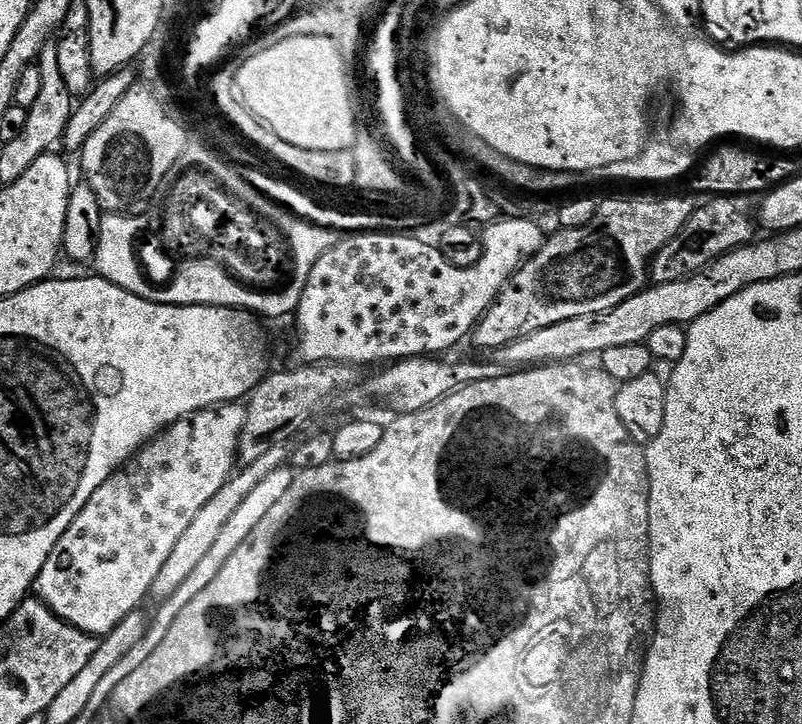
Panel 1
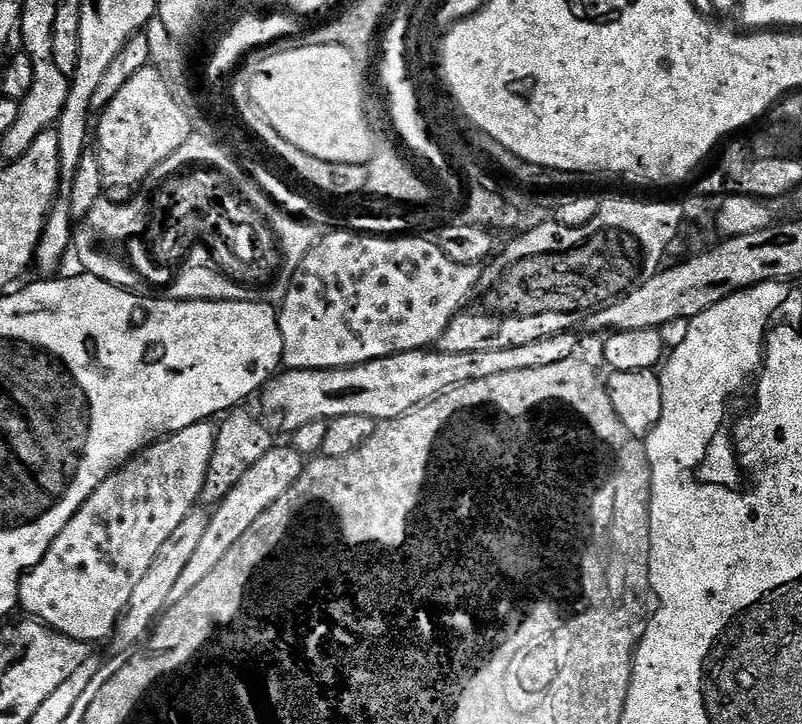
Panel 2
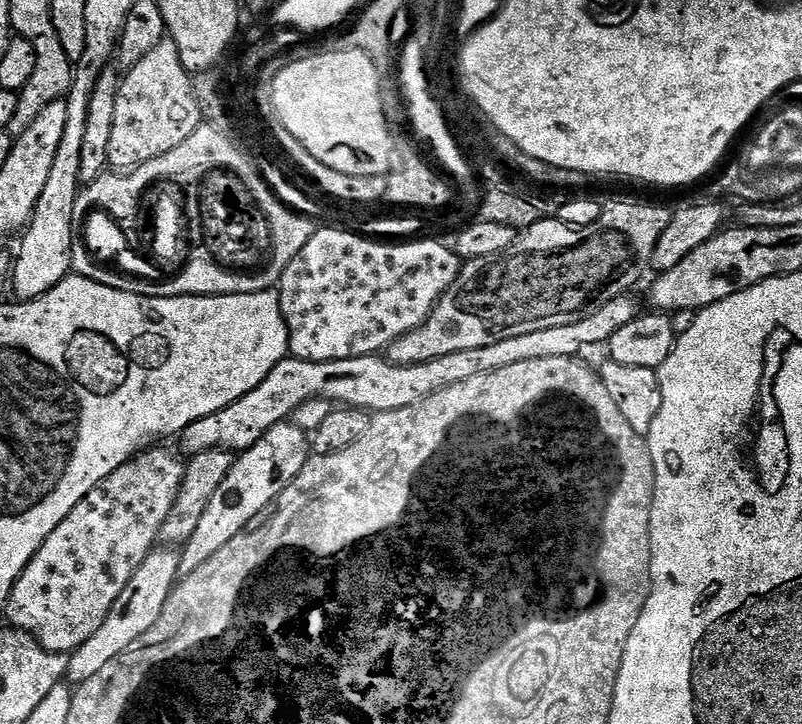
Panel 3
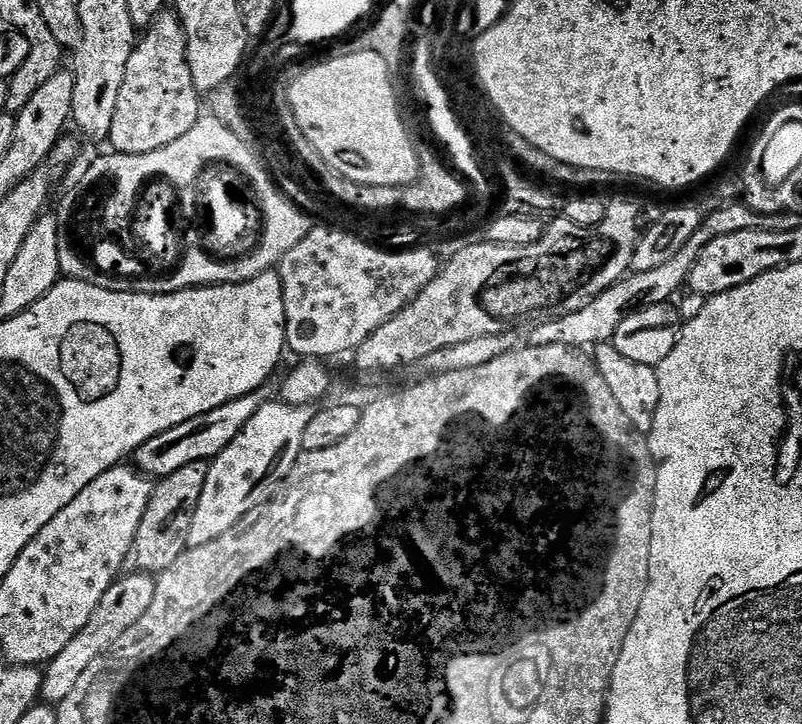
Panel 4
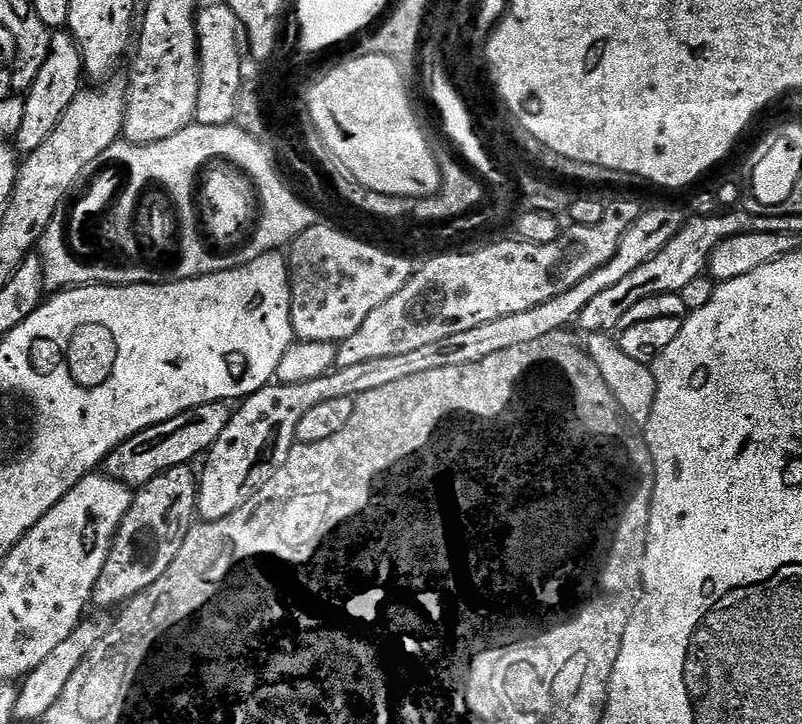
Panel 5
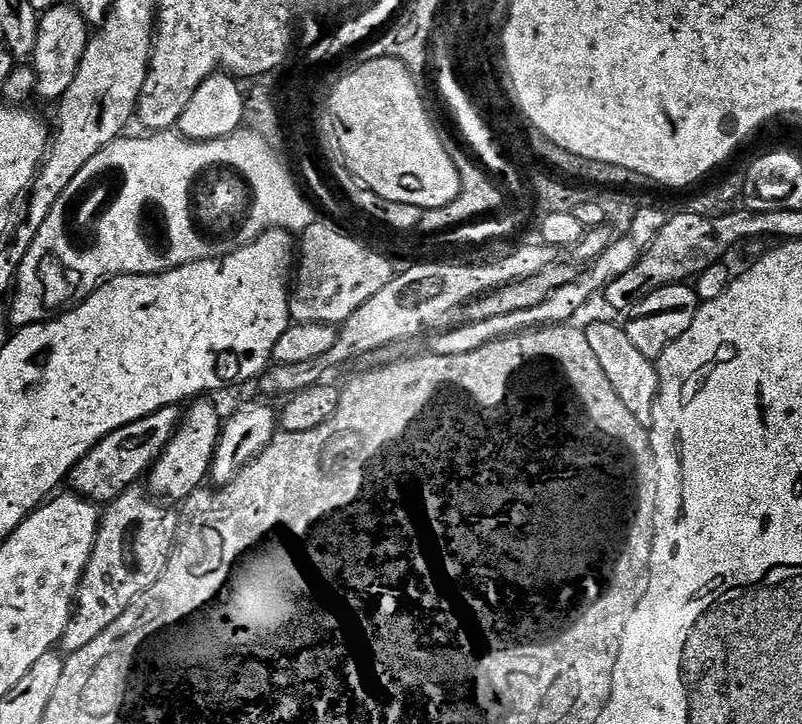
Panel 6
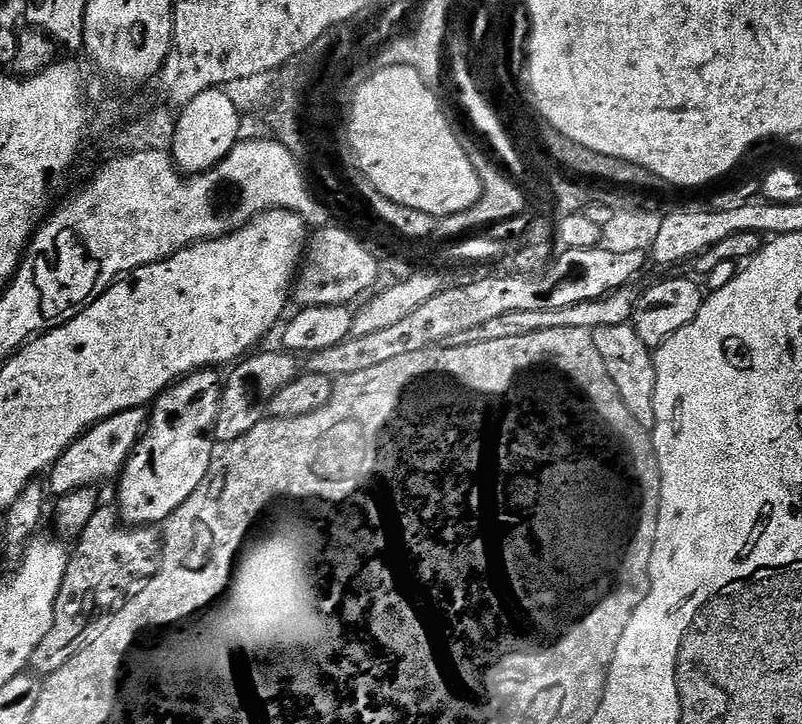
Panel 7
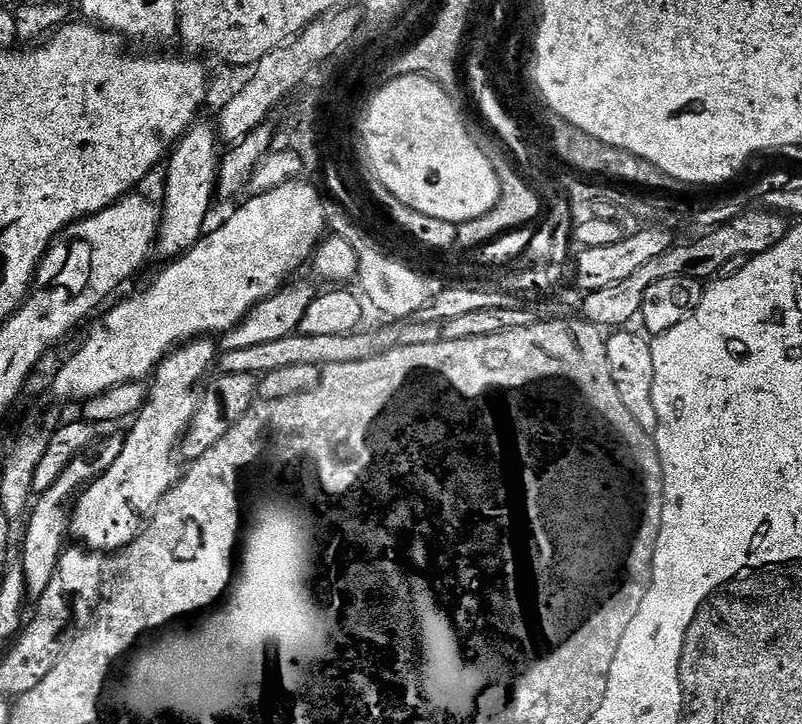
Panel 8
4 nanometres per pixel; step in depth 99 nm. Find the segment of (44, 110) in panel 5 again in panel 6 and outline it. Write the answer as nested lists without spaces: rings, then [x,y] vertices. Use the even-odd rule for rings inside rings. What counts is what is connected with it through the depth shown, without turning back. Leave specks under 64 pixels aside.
[[[62,2],[43,13],[39,22],[38,42],[30,61],[30,67],[36,71],[36,96],[58,102],[66,90],[70,90],[74,74],[78,74],[78,66],[82,66],[82,54],[86,54],[90,39],[90,25],[84,15],[68,2]]]

